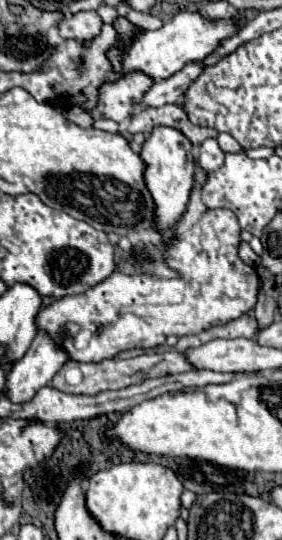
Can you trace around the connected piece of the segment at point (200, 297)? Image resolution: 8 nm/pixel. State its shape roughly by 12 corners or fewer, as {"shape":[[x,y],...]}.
{"shape":[[232,210],[36,314],[70,360],[156,348],[250,312]]}

